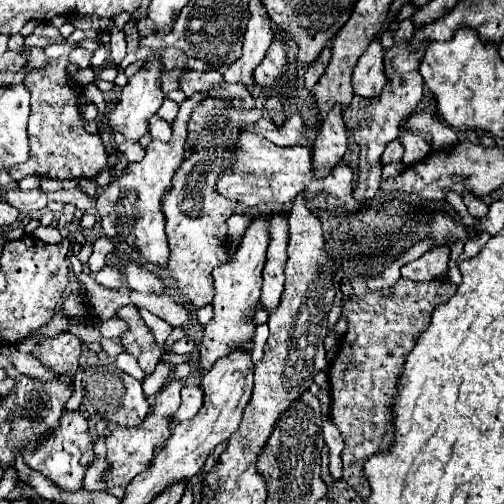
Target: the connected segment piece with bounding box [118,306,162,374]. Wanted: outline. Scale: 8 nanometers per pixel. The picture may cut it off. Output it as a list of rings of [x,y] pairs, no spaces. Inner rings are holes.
[[[124,306],[124,308],[120,308],[118,316],[124,318],[130,326],[130,330],[122,336],[122,344],[124,344],[126,352],[132,354],[138,360],[140,368],[146,374],[152,374],[156,364],[160,362],[162,352],[158,350],[158,344],[156,344],[154,336],[150,334],[144,320],[140,318],[138,308],[136,306]]]

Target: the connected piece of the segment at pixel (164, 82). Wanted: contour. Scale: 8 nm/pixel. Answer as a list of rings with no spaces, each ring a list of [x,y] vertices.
[[[174,68],[172,72],[164,72],[160,78],[160,86],[164,88],[164,92],[170,90],[178,90],[180,88],[180,76],[182,72],[186,72],[186,68]]]

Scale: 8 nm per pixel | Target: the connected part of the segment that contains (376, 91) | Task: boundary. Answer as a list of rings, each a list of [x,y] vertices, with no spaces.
[[[372,40],[368,50],[360,56],[354,74],[352,74],[352,88],[354,94],[360,98],[378,98],[384,84],[386,84],[386,74],[384,74],[384,52],[378,40]]]

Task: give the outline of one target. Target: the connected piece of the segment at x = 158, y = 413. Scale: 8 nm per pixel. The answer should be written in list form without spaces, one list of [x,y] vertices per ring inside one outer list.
[[[174,366],[172,370],[172,378],[168,382],[168,386],[164,386],[158,394],[156,394],[156,404],[154,404],[154,410],[152,414],[138,426],[138,428],[116,428],[108,438],[106,438],[106,448],[108,448],[108,462],[110,462],[110,472],[104,476],[106,478],[106,484],[108,488],[112,486],[128,486],[128,482],[132,482],[132,478],[140,472],[144,472],[152,458],[154,458],[154,452],[160,444],[166,442],[166,438],[170,438],[170,416],[178,410],[180,406],[180,390],[184,388],[186,384],[186,378],[190,374],[190,366]]]

